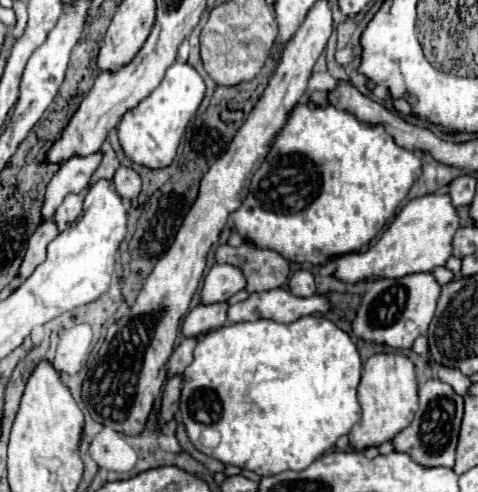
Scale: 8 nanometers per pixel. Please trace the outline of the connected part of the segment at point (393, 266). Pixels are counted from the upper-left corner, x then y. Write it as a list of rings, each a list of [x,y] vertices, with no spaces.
[[[428,194],[422,198],[414,198],[400,210],[400,214],[382,234],[382,238],[368,252],[336,256],[334,276],[340,282],[358,284],[364,280],[400,278],[418,272],[432,272],[434,268],[444,266],[446,260],[452,256],[452,236],[456,230],[458,214],[448,194]]]

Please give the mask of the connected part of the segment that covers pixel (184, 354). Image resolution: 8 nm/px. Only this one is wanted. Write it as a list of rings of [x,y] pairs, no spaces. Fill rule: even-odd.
[[[184,338],[184,340],[174,348],[174,352],[172,352],[172,356],[170,356],[168,364],[166,364],[166,374],[168,374],[168,378],[182,374],[182,372],[186,370],[186,366],[190,366],[190,362],[192,362],[192,350],[194,350],[196,342],[198,342],[198,338]]]

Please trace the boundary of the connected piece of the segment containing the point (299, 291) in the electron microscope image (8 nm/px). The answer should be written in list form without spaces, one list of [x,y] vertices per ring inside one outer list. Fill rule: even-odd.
[[[298,270],[292,274],[290,282],[290,292],[296,294],[296,296],[302,296],[302,298],[308,298],[308,296],[314,296],[316,294],[316,286],[314,286],[314,276],[308,272],[308,270]]]

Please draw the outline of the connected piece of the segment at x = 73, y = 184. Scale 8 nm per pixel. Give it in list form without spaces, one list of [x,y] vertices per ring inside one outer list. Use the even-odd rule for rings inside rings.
[[[92,154],[86,158],[78,158],[74,156],[72,160],[68,160],[66,164],[60,166],[60,170],[54,174],[54,178],[50,180],[46,194],[44,194],[44,204],[42,204],[42,222],[54,218],[56,208],[62,204],[62,200],[68,194],[80,194],[86,192],[88,188],[88,180],[92,176],[92,172],[98,168],[102,160],[102,154]]]

